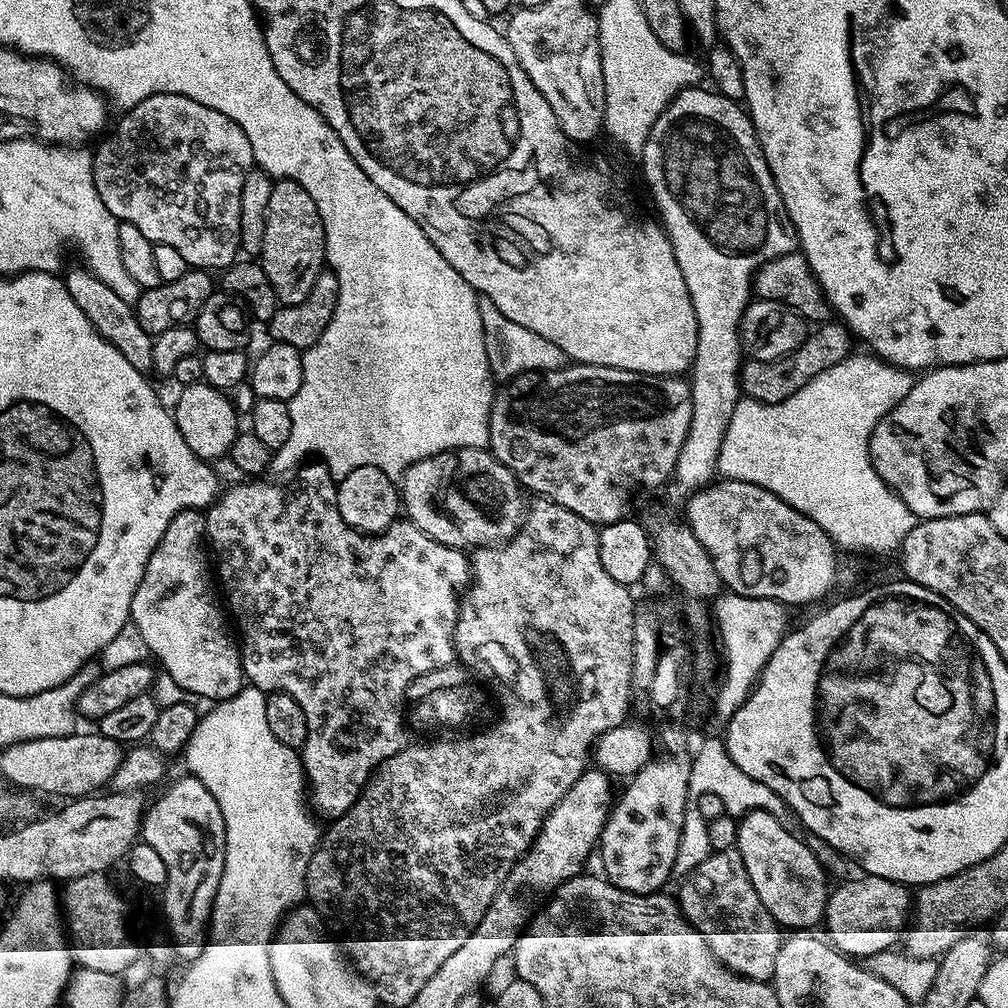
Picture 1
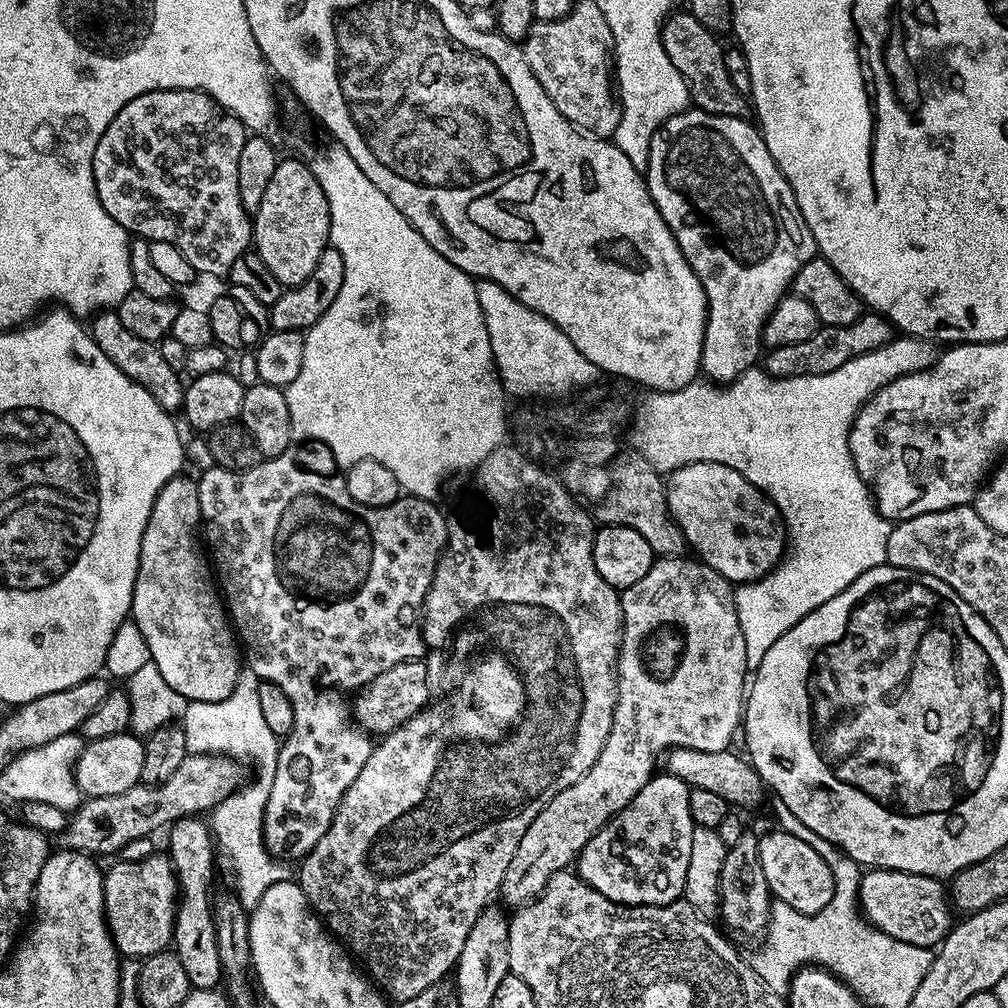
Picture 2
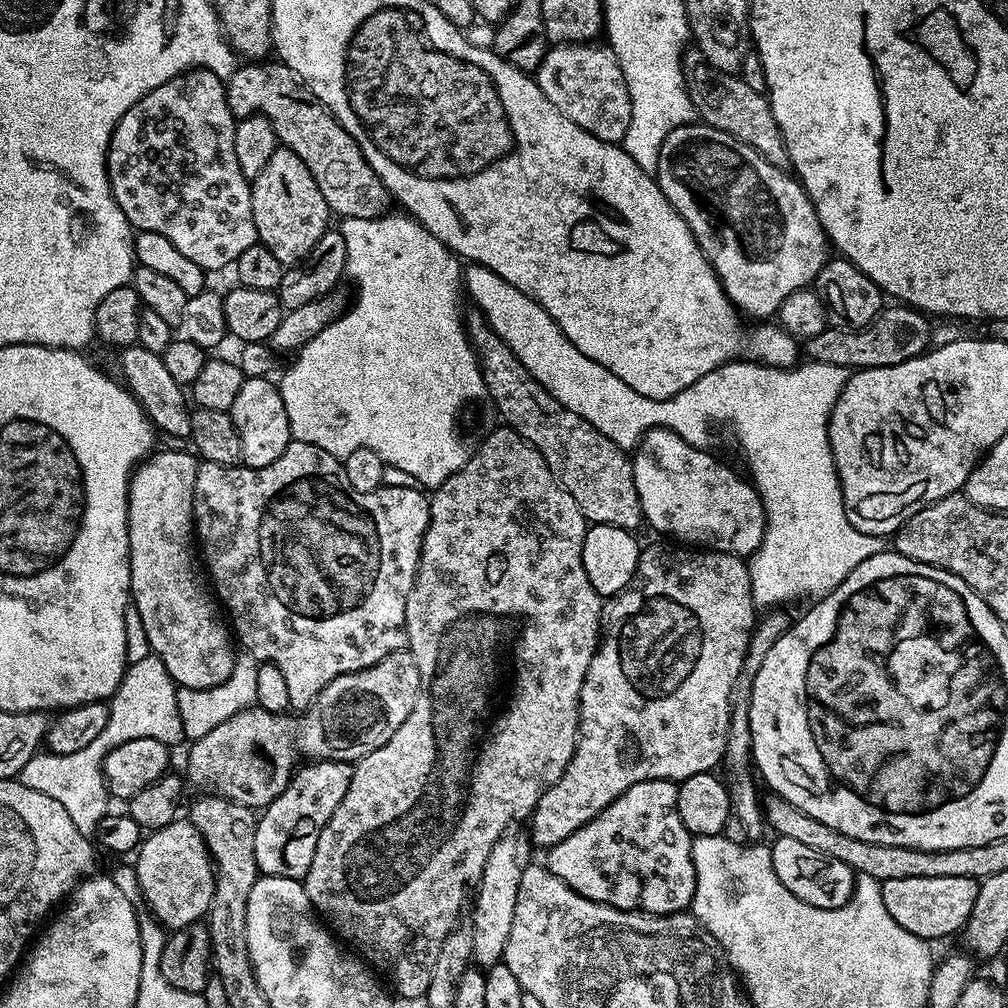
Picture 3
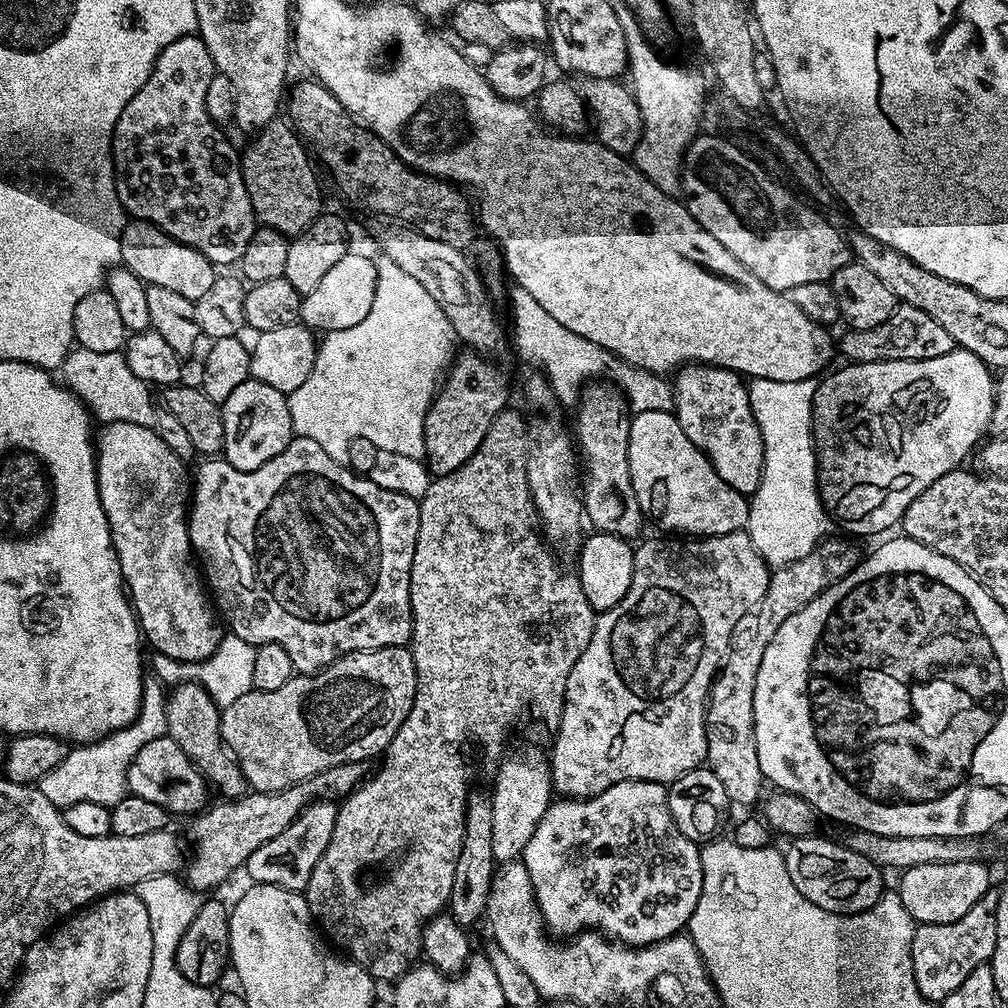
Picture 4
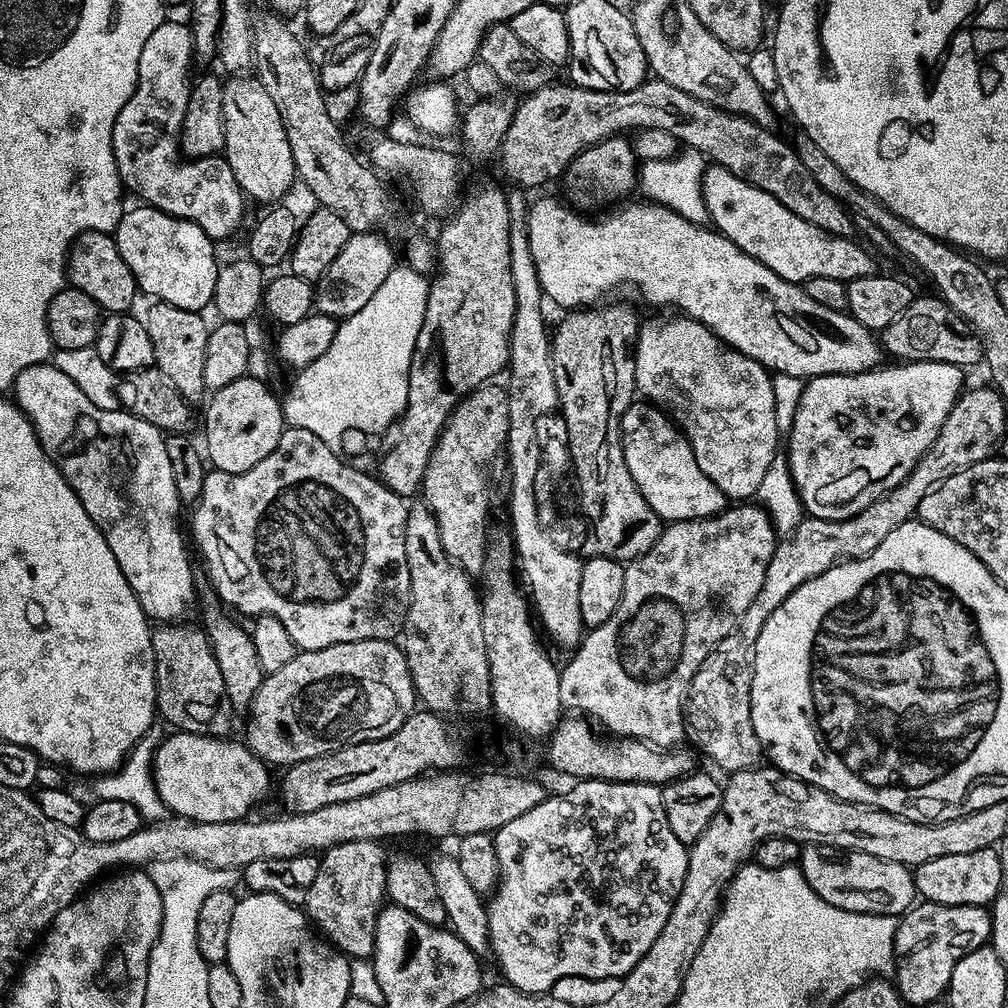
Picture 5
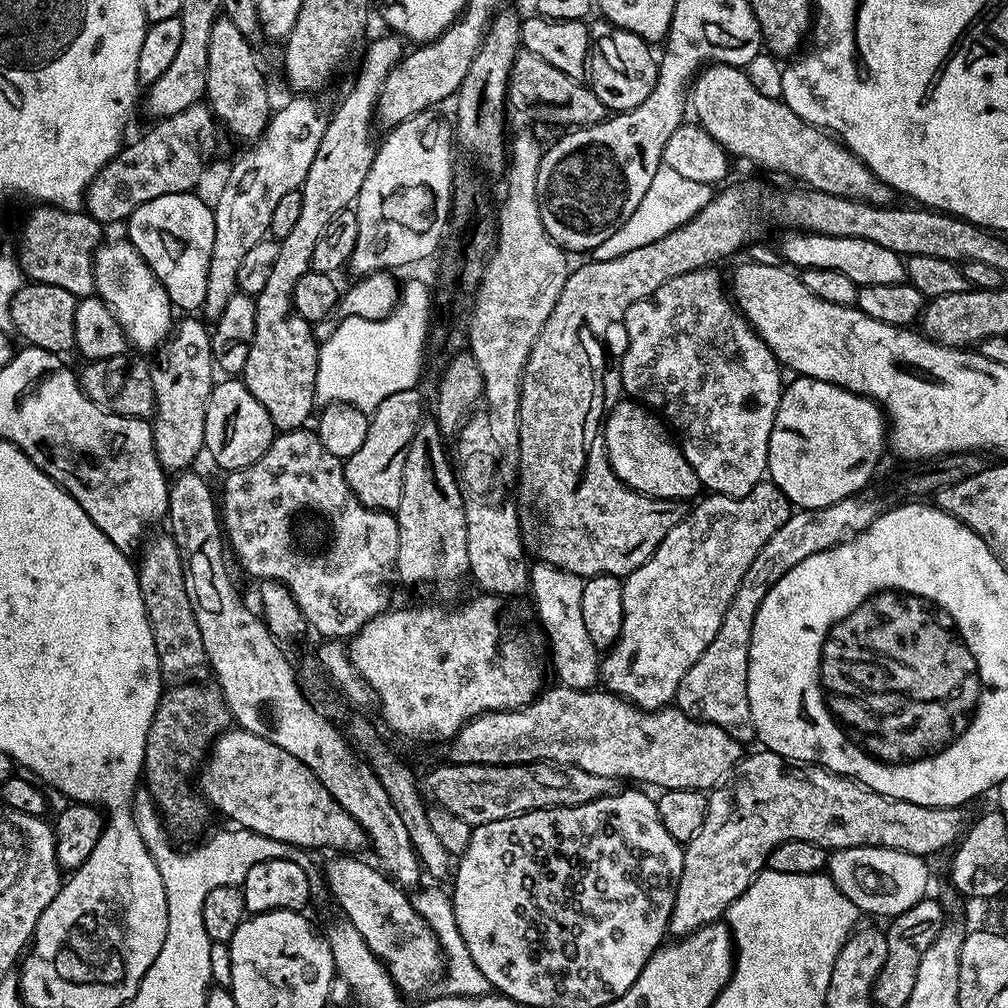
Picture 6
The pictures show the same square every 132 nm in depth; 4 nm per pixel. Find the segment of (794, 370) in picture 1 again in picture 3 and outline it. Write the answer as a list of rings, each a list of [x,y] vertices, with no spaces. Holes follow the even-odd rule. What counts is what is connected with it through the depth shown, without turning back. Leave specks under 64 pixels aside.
[[[899,302],[880,309],[880,313],[864,328],[824,328],[822,334],[803,341],[802,352],[814,364],[833,364],[849,370],[881,368],[906,362],[929,351],[933,325],[923,312]]]

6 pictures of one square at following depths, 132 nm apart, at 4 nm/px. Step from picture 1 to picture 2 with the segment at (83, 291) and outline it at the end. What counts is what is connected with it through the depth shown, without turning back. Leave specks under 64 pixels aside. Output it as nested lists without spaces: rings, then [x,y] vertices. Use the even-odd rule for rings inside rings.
[[[115,310],[95,313],[90,320],[90,331],[98,350],[102,350],[106,358],[110,358],[110,362],[114,362],[114,366],[126,374],[126,378],[138,382],[138,386],[142,386],[142,390],[146,390],[146,394],[158,402],[158,406],[165,408],[169,414],[179,413],[183,409],[185,381],[180,381],[181,373],[167,364],[166,358],[162,358],[159,347],[153,341],[130,334],[130,330],[122,326],[122,318],[118,318]]]

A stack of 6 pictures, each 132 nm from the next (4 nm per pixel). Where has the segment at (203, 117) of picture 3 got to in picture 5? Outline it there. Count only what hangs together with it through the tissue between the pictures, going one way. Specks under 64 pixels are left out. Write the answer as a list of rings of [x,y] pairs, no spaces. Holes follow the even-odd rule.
[[[172,18],[165,19],[163,24],[146,38],[146,46],[142,46],[142,54],[138,57],[138,82],[134,94],[130,94],[130,102],[122,106],[112,131],[112,153],[118,166],[121,185],[128,188],[136,196],[141,196],[143,203],[149,208],[157,208],[171,216],[194,222],[202,226],[209,238],[221,242],[232,236],[240,228],[244,220],[244,203],[246,197],[234,178],[234,170],[224,160],[223,155],[197,155],[185,158],[180,147],[180,133],[184,131],[186,110],[194,100],[194,38],[191,27],[187,23],[179,24]]]

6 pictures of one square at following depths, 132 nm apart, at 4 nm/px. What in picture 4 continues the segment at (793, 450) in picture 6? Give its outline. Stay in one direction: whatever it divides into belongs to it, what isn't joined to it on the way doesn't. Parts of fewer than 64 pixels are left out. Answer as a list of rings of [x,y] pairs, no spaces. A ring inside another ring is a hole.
[[[959,346],[950,354],[942,354],[942,358],[903,360],[902,362],[866,362],[865,364],[848,362],[843,366],[845,368],[840,368],[837,372],[829,371],[817,383],[812,403],[812,442],[816,447],[820,501],[824,503],[824,509],[828,511],[829,517],[835,523],[837,520],[846,531],[853,532],[853,534],[848,534],[853,537],[876,536],[879,532],[886,531],[887,528],[895,529],[899,525],[900,519],[904,517],[906,506],[910,506],[910,502],[914,502],[914,498],[918,498],[918,494],[922,494],[922,490],[926,490],[926,486],[938,482],[938,478],[942,478],[942,474],[959,469],[963,465],[960,463],[971,454],[972,447],[974,447],[974,452],[977,445],[981,443],[980,435],[985,435],[988,432],[988,423],[996,401],[994,372],[982,362],[982,358],[970,354],[965,348]]]

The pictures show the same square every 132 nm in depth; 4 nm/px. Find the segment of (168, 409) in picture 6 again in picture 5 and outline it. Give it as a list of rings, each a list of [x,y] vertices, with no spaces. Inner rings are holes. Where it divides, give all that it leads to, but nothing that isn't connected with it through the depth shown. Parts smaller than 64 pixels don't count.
[[[163,302],[149,304],[152,305],[148,308],[148,316],[146,315],[144,325],[154,342],[154,358],[156,359],[154,366],[188,399],[189,404],[193,406],[199,405],[199,400],[202,399],[201,401],[203,401],[206,396],[204,387],[204,379],[206,378],[206,342],[208,341],[210,324],[207,324],[203,320],[205,317],[198,312],[182,310],[178,306],[170,306]]]

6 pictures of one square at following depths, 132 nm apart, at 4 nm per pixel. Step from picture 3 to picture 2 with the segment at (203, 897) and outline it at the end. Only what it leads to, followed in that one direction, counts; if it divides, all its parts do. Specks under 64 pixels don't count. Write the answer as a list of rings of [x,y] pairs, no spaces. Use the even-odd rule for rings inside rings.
[[[153,854],[138,862],[117,859],[112,869],[104,872],[104,918],[116,943],[116,951],[124,958],[143,958],[165,951],[173,943],[175,916],[180,886],[172,861],[167,855]]]

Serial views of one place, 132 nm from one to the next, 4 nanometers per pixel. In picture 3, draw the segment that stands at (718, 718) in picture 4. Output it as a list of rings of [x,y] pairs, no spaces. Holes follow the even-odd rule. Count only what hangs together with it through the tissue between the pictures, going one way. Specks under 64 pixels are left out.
[[[768,610],[757,619],[753,629],[752,637],[748,640],[748,653],[744,655],[744,665],[740,671],[740,677],[736,679],[734,695],[732,697],[732,717],[728,727],[728,737],[726,738],[726,750],[724,751],[723,767],[728,767],[726,783],[730,802],[732,803],[732,815],[738,817],[739,821],[746,828],[749,841],[760,842],[765,839],[766,821],[762,807],[761,793],[756,793],[756,784],[752,781],[754,777],[754,761],[752,759],[752,735],[750,734],[750,722],[748,721],[748,707],[752,697],[752,683],[762,666],[762,661],[766,658],[766,653],[770,651],[770,646],[782,638],[782,634],[790,627],[790,619],[784,610]]]

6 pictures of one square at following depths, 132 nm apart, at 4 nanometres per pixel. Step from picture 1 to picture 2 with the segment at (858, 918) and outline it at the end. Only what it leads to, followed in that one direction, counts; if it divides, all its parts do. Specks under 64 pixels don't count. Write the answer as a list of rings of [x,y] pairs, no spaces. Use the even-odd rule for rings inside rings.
[[[892,868],[865,871],[860,877],[860,911],[868,923],[890,934],[890,938],[935,949],[954,927],[950,896],[945,885],[943,888],[940,884],[943,883],[937,877],[895,872]]]

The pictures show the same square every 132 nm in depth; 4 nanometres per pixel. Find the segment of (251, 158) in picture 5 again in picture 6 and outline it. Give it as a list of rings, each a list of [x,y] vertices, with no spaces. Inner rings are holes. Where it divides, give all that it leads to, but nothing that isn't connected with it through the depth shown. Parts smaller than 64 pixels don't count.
[[[222,14],[216,19],[214,22],[214,30],[210,30],[210,62],[206,62],[206,103],[211,108],[212,115],[216,117],[217,121],[223,124],[223,127],[225,124],[238,139],[248,140],[247,142],[255,142],[260,139],[260,136],[263,135],[268,126],[268,117],[274,111],[274,104],[268,101],[268,84],[264,81],[264,72],[260,69],[260,60],[256,57],[256,52],[252,48],[255,48],[253,41],[248,40],[246,34],[242,34],[242,30],[238,30],[238,26],[234,26],[234,22],[228,16]]]

